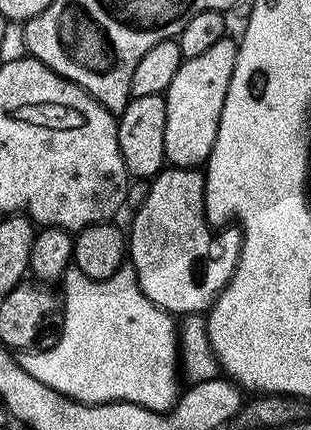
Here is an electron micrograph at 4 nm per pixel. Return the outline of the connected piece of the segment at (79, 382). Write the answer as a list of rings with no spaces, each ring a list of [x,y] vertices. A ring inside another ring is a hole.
[[[72,264],[62,276],[61,322],[63,331],[59,342],[48,350],[36,348],[18,355],[18,362],[31,376],[47,384],[75,402],[132,402],[147,409],[170,411],[181,397],[181,359],[179,357],[179,336],[177,322],[159,306],[154,306],[141,292],[135,278],[135,268],[124,264],[108,278],[90,278],[78,266]]]

